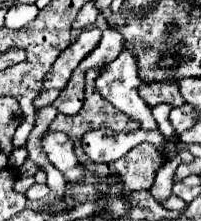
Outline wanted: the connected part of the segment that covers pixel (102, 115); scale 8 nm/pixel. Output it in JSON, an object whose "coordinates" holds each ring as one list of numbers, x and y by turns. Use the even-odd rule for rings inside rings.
{"coordinates":[[97,71,87,73,87,89,85,89,83,109,71,117,59,113,49,127,49,130,67,133,75,141,75,149,83,149,81,139,87,131,93,131,93,129,101,129,101,127,107,127,113,131,139,129,137,121,127,117,123,111,119,111,115,105,111,105,107,99,103,99,95,91,95,77,97,77]]}

